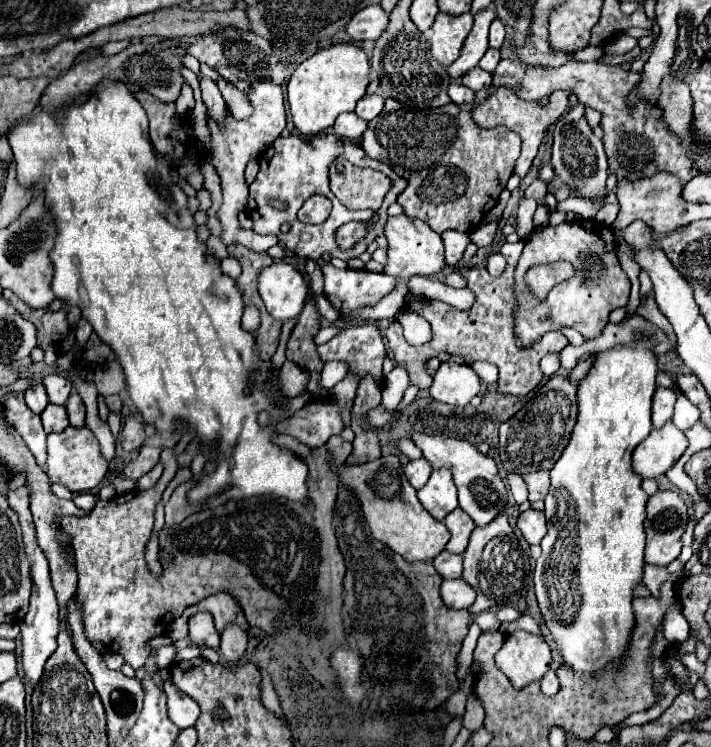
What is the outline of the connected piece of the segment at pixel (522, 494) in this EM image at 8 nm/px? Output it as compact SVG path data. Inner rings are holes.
M508 472L506 476L508 480L508 486L510 486L510 492L516 500L516 504L522 504L524 500L528 500L528 488L526 488L526 482L522 480L520 474L514 474L514 472Z

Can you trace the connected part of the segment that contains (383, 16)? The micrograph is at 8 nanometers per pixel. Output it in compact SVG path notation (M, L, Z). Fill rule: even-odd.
M372 4L354 14L346 32L352 40L376 40L384 32L384 26L388 26L388 14L378 4Z

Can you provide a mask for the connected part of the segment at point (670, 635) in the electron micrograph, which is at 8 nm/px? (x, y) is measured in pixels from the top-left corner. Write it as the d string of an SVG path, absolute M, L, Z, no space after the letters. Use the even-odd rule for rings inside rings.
M670 612L668 620L664 622L664 636L676 644L688 640L690 636L690 626L686 622L686 618L680 612Z

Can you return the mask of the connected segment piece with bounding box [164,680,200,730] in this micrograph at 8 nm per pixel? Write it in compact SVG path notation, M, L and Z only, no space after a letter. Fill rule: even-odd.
M172 680L164 682L164 692L168 696L168 716L170 716L170 720L180 730L194 726L198 716L200 716L198 704L188 694L180 692Z

